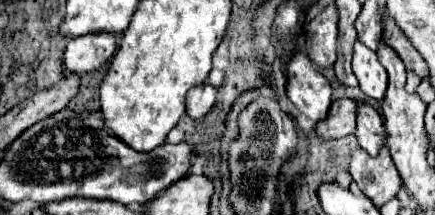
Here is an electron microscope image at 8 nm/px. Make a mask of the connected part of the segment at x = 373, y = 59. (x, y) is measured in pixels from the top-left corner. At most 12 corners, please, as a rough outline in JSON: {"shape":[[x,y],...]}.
{"shape":[[354,44],[352,70],[360,90],[384,100],[388,74],[378,56]]}

